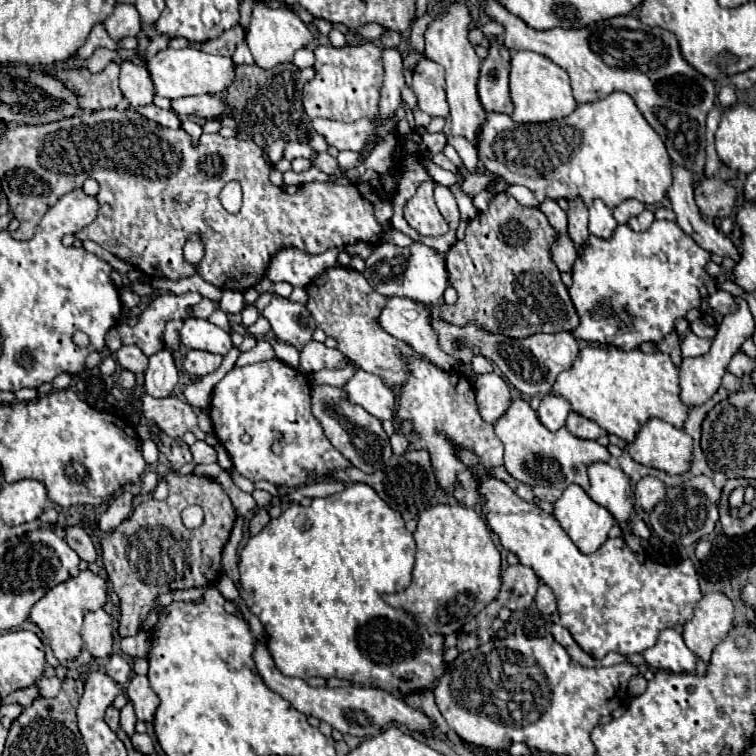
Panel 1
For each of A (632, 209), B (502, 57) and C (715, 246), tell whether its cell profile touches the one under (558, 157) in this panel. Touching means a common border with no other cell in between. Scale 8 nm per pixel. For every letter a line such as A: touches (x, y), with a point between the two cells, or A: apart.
A: touches (629, 199)
B: touches (498, 112)
C: touches (672, 180)

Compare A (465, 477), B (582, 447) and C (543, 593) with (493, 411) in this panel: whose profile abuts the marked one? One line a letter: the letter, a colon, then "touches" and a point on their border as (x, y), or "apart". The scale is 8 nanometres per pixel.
A: apart
B: touches (504, 410)
C: apart

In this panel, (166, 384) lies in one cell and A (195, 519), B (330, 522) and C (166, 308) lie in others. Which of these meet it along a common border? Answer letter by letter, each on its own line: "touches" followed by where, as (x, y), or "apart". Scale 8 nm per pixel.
A: apart
B: apart
C: touches (156, 351)

